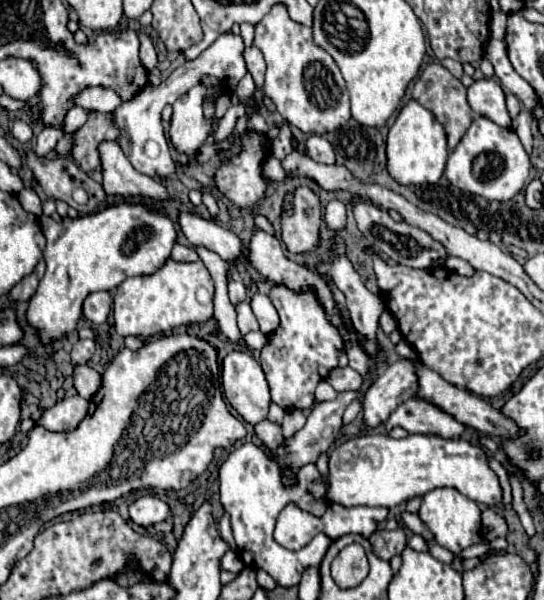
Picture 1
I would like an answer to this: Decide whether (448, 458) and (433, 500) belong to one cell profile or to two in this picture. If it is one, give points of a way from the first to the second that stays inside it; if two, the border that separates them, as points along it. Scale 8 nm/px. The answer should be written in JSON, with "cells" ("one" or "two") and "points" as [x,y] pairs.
{"cells":"two","points":[[421,496],[424,496],[428,491],[432,491],[432,489],[451,487],[457,489],[462,495],[469,497],[472,501],[475,501],[482,508]]}

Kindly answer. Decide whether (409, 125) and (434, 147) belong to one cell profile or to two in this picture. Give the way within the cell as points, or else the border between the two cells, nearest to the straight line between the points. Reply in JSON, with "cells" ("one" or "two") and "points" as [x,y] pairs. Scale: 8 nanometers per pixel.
{"cells":"one","points":[[420,137]]}

